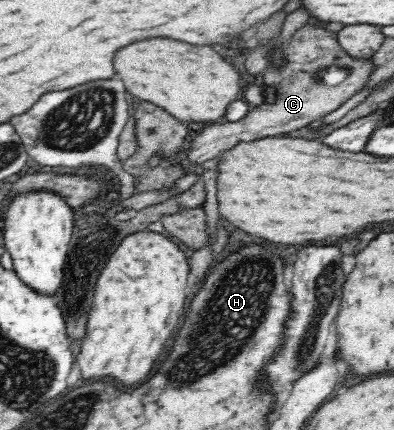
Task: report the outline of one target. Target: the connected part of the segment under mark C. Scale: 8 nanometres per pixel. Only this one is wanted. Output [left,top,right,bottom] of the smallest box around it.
[186,24,374,165]

